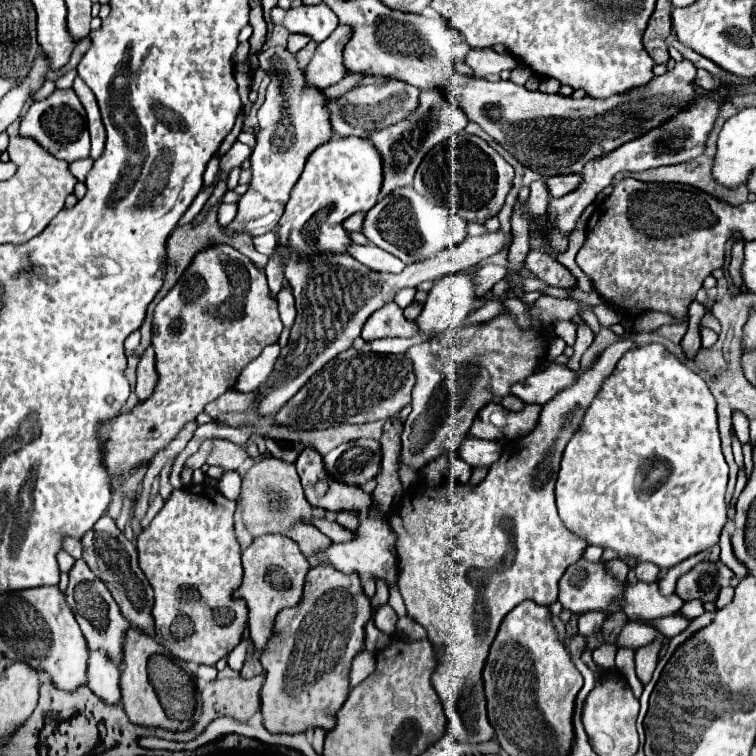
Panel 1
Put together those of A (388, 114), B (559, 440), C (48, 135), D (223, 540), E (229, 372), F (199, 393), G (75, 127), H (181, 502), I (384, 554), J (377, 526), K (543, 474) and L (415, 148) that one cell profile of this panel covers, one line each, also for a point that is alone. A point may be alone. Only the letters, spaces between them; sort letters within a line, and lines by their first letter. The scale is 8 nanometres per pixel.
A
B K
C G
D H
E F
I J
L

